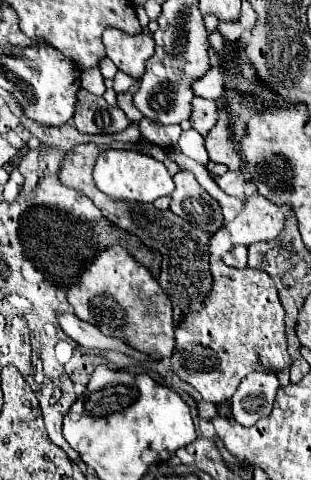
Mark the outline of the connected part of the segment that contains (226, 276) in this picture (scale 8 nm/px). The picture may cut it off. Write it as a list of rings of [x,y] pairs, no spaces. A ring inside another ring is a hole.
[[[211,255],[213,285],[203,307],[187,313],[175,331],[173,369],[193,385],[205,401],[223,403],[231,399],[241,379],[253,371],[291,369],[287,351],[285,311],[277,295],[273,279],[261,269],[233,269],[217,255]]]

